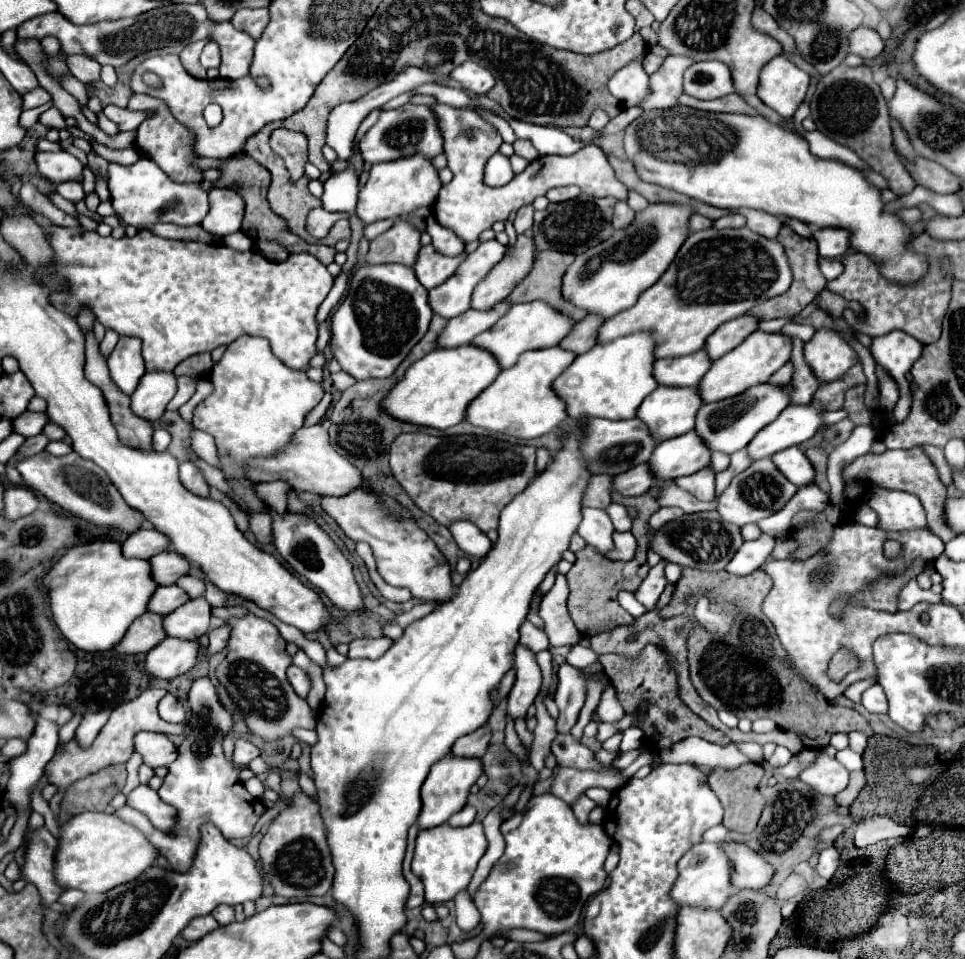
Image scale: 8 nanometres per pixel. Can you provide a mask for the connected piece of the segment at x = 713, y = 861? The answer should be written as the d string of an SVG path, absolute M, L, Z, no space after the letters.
M698 843L694 845L678 863L678 881L672 889L672 899L680 905L696 905L696 907L712 907L720 909L728 897L732 895L730 883L730 861L724 851L724 843Z

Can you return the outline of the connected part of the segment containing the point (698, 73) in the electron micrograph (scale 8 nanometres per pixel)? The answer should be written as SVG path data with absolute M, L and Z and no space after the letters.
M700 61L684 71L684 93L696 99L718 99L736 93L736 89L728 65L722 61Z

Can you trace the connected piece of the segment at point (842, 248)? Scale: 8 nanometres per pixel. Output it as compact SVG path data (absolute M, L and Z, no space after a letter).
M816 229L814 239L826 259L842 259L850 251L850 233L844 229Z

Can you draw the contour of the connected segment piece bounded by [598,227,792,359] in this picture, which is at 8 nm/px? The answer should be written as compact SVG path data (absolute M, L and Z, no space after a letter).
M748 227L740 229L706 229L690 233L682 249L678 251L676 259L668 267L668 271L654 283L650 289L646 289L636 305L632 309L624 309L624 313L616 313L616 317L610 317L598 331L598 343L612 341L618 337L624 337L628 333L636 331L654 331L656 349L654 355L658 359L662 357L682 357L696 353L704 347L706 339L726 321L736 319L744 313L748 313L752 307L756 307L760 301L768 301L776 295L782 295L792 285L792 269L788 265L788 257L784 253L784 247L776 239L762 237Z

